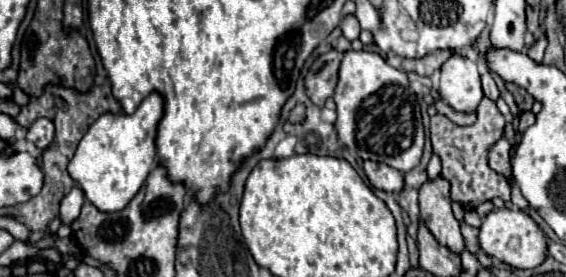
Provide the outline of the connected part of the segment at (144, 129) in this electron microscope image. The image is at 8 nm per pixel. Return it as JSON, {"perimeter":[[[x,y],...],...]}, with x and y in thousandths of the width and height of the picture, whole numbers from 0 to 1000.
{"perimeter":[[[267,336],[235,415],[186,408],[157,458],[129,574],[122,581],[122,632],[143,675],[150,718],[182,769],[207,769],[253,675],[274,588],[274,480],[288,408],[288,357]]]}

